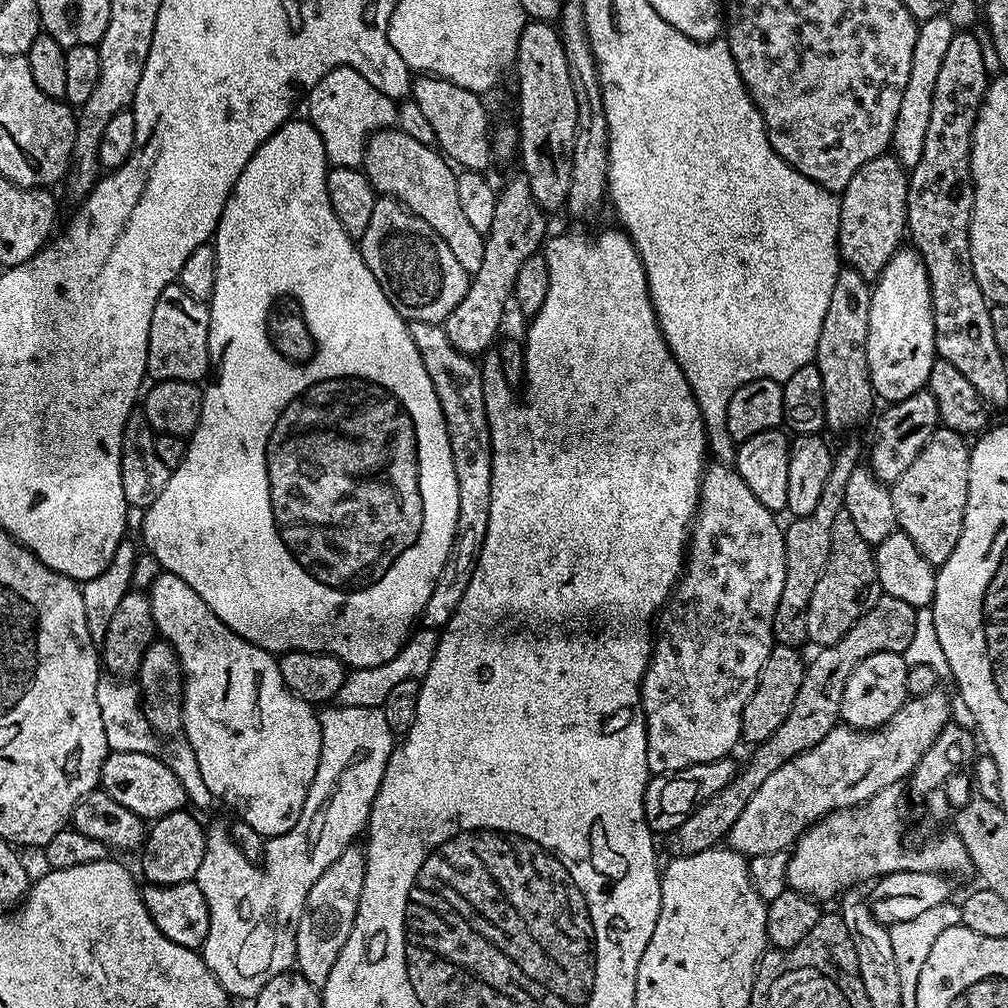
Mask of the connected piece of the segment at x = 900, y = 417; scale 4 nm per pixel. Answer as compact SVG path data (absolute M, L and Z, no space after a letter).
M927 390L915 392L910 398L887 405L884 414L876 424L876 434L872 444L870 467L877 480L891 486L910 467L910 462L918 458L922 446L932 437L939 427L940 415L937 402Z

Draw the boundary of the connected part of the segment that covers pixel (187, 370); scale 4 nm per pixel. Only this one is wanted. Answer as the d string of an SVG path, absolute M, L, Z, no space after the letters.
M179 282L168 284L162 290L162 294L158 294L158 298L154 302L154 314L150 314L147 375L153 381L203 381L210 372L209 338L208 304L203 300L192 297Z

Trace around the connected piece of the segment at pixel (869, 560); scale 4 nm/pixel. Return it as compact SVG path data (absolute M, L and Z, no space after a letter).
M838 510L838 515L834 517L834 530L830 530L830 554L818 578L818 586L814 586L814 594L810 594L810 606L806 610L808 640L816 646L838 642L838 638L842 638L846 630L862 618L862 614L880 601L881 595L873 545L858 534L847 510Z

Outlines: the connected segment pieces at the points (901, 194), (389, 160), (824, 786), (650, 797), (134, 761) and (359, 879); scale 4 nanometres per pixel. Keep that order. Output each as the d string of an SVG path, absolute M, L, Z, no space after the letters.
M885 154L866 162L840 196L840 258L866 281L875 281L886 262L902 247L900 239L905 239L908 226L908 177L895 155Z
M395 126L381 128L368 138L362 170L377 193L399 200L426 222L426 226L430 226L430 230L450 246L462 270L470 274L482 270L485 233L474 230L474 225L466 219L458 202L457 173L433 145L418 142L418 138L410 138L410 134Z
M937 690L905 700L898 714L894 714L894 718L887 720L880 728L867 730L847 726L832 728L830 734L826 734L826 738L818 742L818 746L778 766L778 770L771 772L766 782L762 782L762 786L754 790L742 814L738 814L738 822L734 822L734 826L728 831L727 847L733 848L745 858L791 849L796 839L811 824L815 824L824 816L837 812L839 808L855 808L858 804L864 804L870 798L874 798L874 794L886 790L886 786L899 784L905 778L911 777L922 754L930 750L938 734L942 734L942 730L952 719L952 704L948 701L947 694L943 690Z
M732 758L706 762L698 766L686 766L686 770L667 772L665 776L652 776L646 786L644 795L644 818L648 821L648 827L653 833L671 834L675 832L690 814L694 814L714 794L718 794L728 783L736 777L738 764Z
M111 751L100 775L101 789L146 822L155 822L166 814L183 811L187 805L184 786L169 763L148 753Z
M353 846L338 854L322 878L310 886L310 894L298 922L294 968L318 990L323 989L326 978L330 978L330 970L334 970L334 962L338 962L338 954L342 954L342 946L346 946L346 938L350 938L350 930L354 926L366 874L365 853L358 849Z

